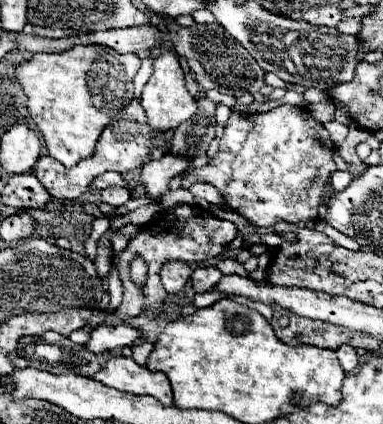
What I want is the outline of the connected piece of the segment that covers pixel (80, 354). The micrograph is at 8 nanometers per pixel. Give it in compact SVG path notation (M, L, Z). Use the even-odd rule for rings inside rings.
M47 332L43 338L29 338L29 342L21 344L21 356L27 356L29 366L41 368L41 370L47 370L53 374L77 372L83 376L93 376L95 372L101 370L97 356L91 350L87 350L85 346L79 346L79 344L73 344L69 338L63 338L61 334L55 334L55 332ZM39 342L59 346L59 356L55 362L35 354L35 344L39 344Z

